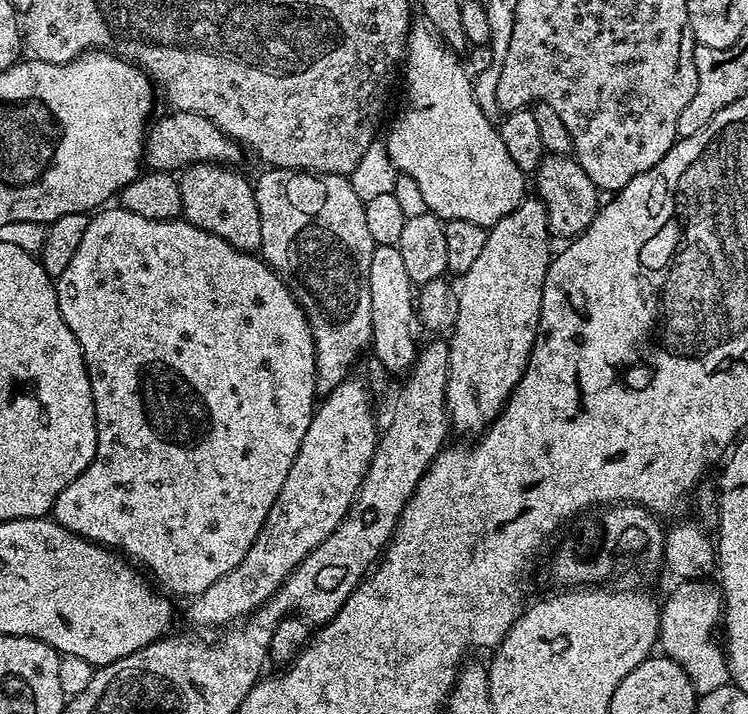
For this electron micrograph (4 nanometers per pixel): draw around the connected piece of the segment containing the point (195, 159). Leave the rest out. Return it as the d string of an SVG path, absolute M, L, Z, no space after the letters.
M169 111L169 116L164 116L161 120L153 119L147 129L144 138L144 159L143 163L154 172L179 173L192 164L223 164L225 166L239 165L241 145L231 140L214 121L206 118L202 114L193 112Z

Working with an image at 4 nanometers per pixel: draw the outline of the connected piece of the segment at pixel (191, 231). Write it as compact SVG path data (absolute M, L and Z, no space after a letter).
M119 206L105 207L89 219L78 251L70 258L66 270L55 277L54 283L58 310L74 338L78 338L88 367L96 411L96 453L87 470L58 494L51 515L66 530L131 558L165 593L173 597L200 596L246 558L286 482L318 407L316 347L308 316L293 298L284 279L259 255L239 252L230 241L189 224L183 218L151 220Z

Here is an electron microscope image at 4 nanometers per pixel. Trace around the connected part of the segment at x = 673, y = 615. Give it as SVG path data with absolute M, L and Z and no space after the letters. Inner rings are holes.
M711 579L682 580L676 589L663 601L660 609L660 638L658 648L668 656L690 678L700 696L710 694L710 690L718 690L726 686L732 679L728 669L728 657L725 649L716 645L718 625L722 620L722 593Z

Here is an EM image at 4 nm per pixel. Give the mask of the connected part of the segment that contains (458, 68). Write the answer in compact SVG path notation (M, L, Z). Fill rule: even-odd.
M420 22L409 31L408 47L404 54L404 63L402 65L402 80L404 76L404 109L400 112L400 117L392 124L392 129L388 132L388 140L386 139L386 147L392 161L396 163L397 173L404 173L414 178L418 182L418 187L422 190L422 195L426 200L428 211L440 217L441 220L447 222L450 220L465 220L466 222L474 222L481 224L484 228L491 229L492 225L499 222L503 216L510 214L520 205L521 200L525 199L524 180L526 173L518 166L514 166L514 158L510 158L510 153L506 151L506 145L500 137L500 129L495 123L487 120L486 115L479 109L478 102L475 101L473 86L473 77L470 75L469 69L465 67L455 51L444 43L443 39L437 33L433 32L427 23Z

